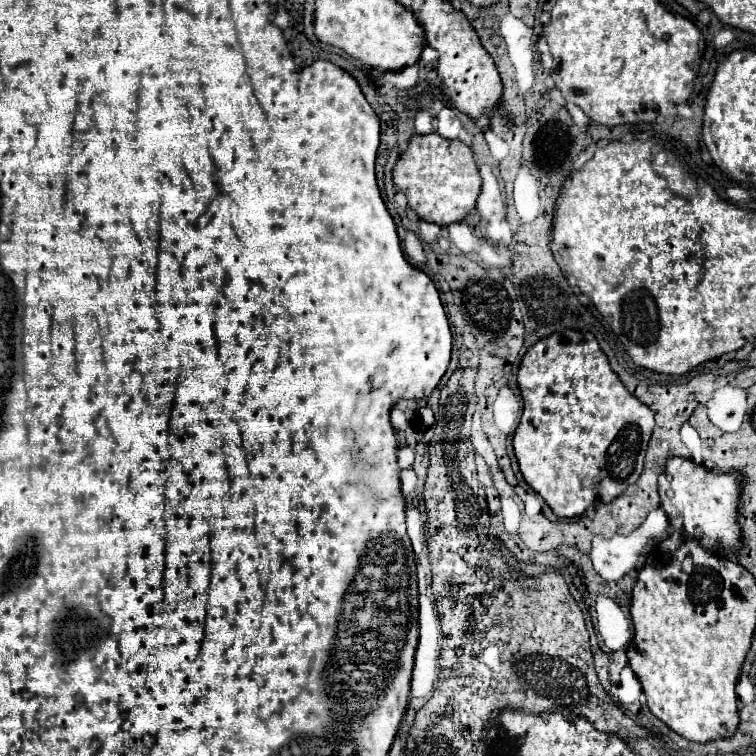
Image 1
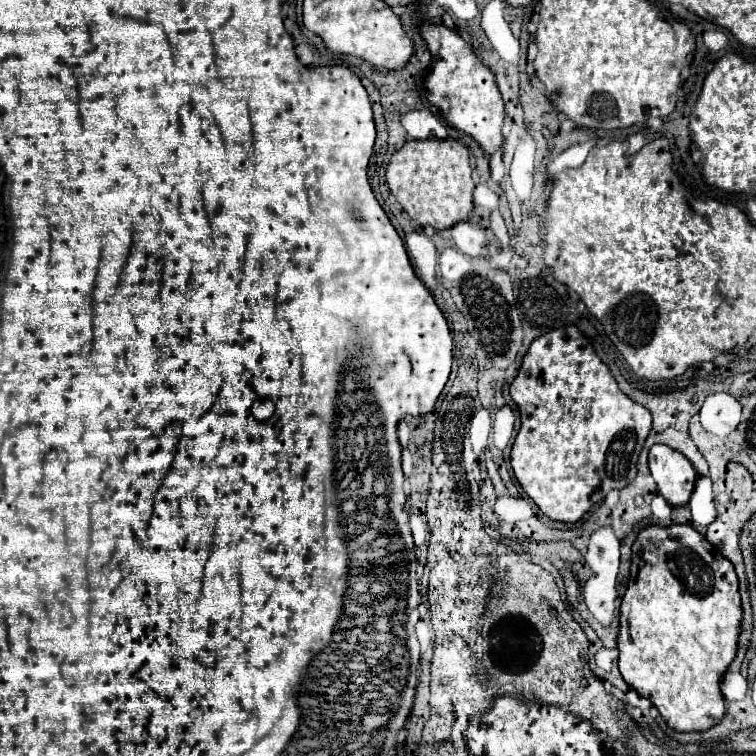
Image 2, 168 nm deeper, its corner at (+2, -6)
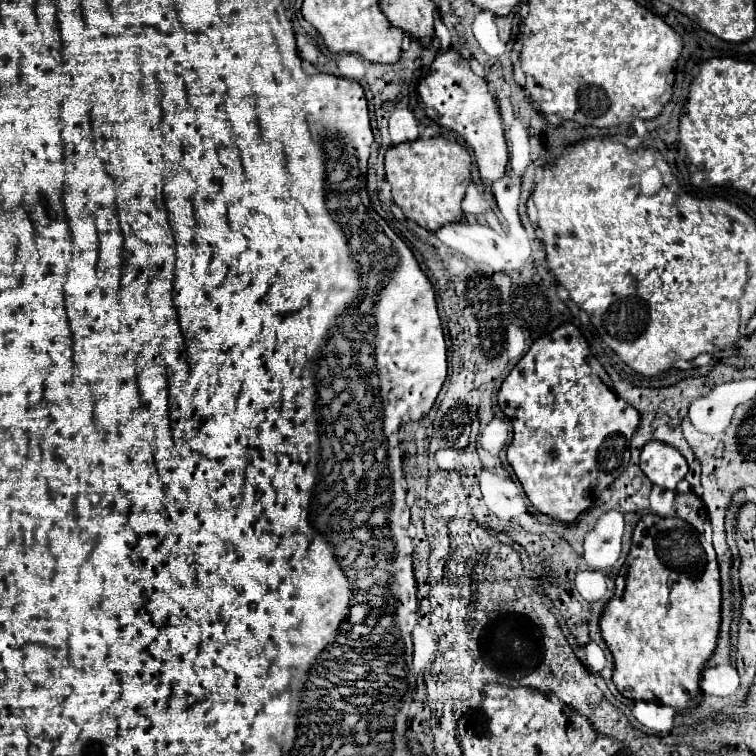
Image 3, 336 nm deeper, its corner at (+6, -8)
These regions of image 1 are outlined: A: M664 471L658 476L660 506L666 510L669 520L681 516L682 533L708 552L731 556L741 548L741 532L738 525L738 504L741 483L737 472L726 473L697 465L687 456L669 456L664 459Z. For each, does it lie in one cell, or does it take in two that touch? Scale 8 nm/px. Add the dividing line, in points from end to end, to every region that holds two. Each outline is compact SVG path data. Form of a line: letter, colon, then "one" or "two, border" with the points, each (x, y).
A: one

